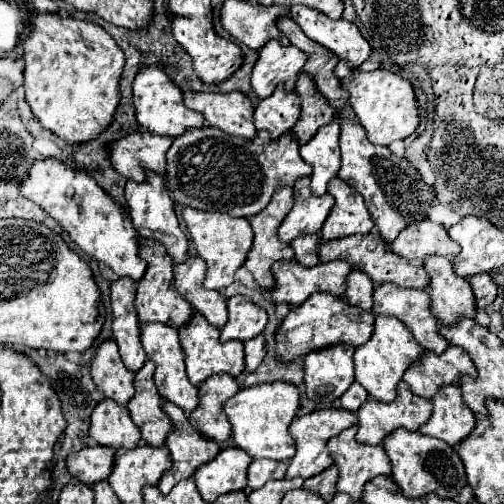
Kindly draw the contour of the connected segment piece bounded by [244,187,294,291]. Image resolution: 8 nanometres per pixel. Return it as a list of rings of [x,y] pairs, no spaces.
[[[282,187],[282,189],[278,189],[278,193],[272,197],[272,203],[270,203],[264,211],[260,211],[258,215],[254,215],[254,217],[250,219],[250,225],[252,225],[252,229],[254,229],[254,243],[252,243],[252,249],[250,249],[248,259],[246,259],[244,265],[246,265],[246,269],[254,275],[254,281],[256,281],[256,285],[258,285],[260,289],[266,289],[266,291],[274,289],[274,275],[272,275],[272,269],[270,269],[274,261],[294,259],[294,249],[278,239],[278,227],[280,227],[282,219],[288,215],[288,211],[290,211],[292,205],[294,205],[294,191],[292,191],[292,187]]]

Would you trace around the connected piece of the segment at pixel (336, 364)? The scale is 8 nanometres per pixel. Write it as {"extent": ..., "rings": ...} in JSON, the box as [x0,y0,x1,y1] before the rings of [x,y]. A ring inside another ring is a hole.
{"extent":[306,343,354,407],"rings":[[[350,343],[330,345],[306,355],[306,395],[318,407],[330,407],[354,383],[354,355]]]}

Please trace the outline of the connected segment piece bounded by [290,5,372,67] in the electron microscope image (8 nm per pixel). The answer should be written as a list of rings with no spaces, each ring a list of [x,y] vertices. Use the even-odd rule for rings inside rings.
[[[294,5],[290,9],[290,17],[310,39],[334,51],[340,59],[350,61],[354,67],[360,67],[372,53],[372,47],[362,37],[360,29],[346,19],[334,21],[320,11],[304,5]]]

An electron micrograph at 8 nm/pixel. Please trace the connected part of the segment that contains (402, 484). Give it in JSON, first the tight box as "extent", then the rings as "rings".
{"extent":[384,429,468,499],"rings":[[[398,429],[384,439],[384,449],[392,463],[392,479],[406,497],[424,497],[428,493],[436,493],[444,499],[454,499],[468,485],[464,465],[456,449],[440,439]]]}

